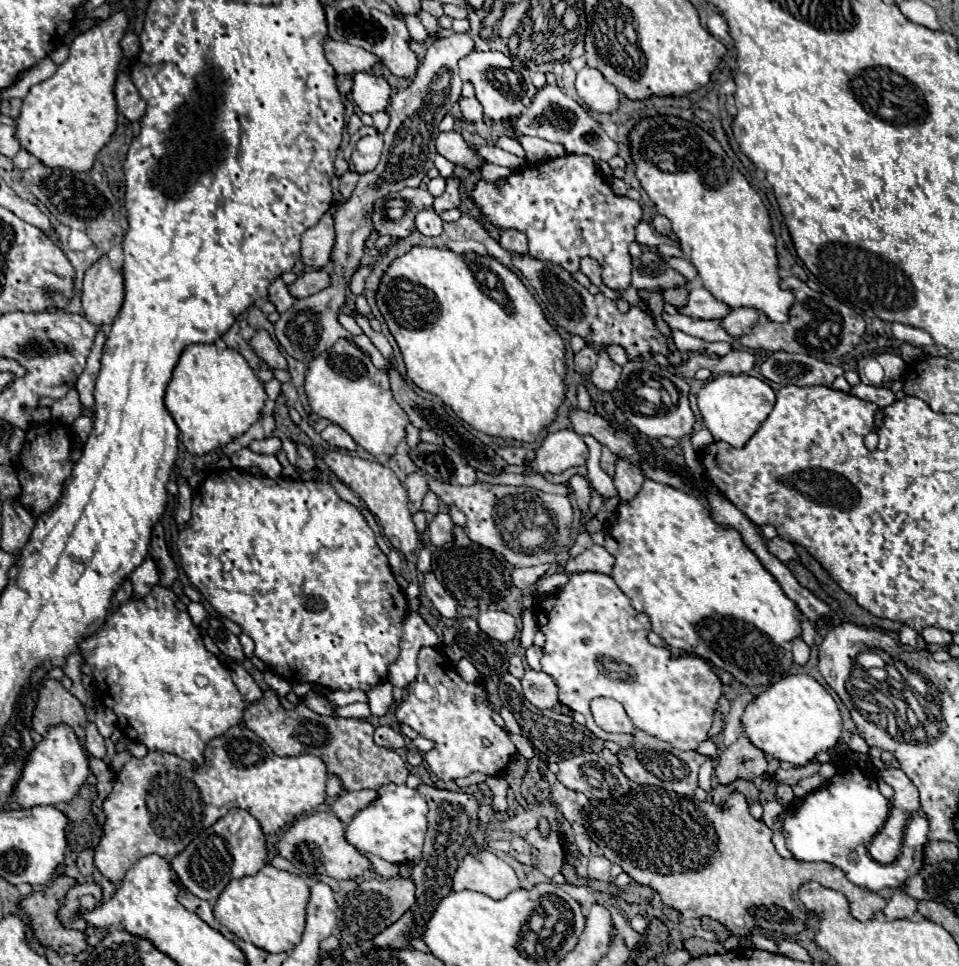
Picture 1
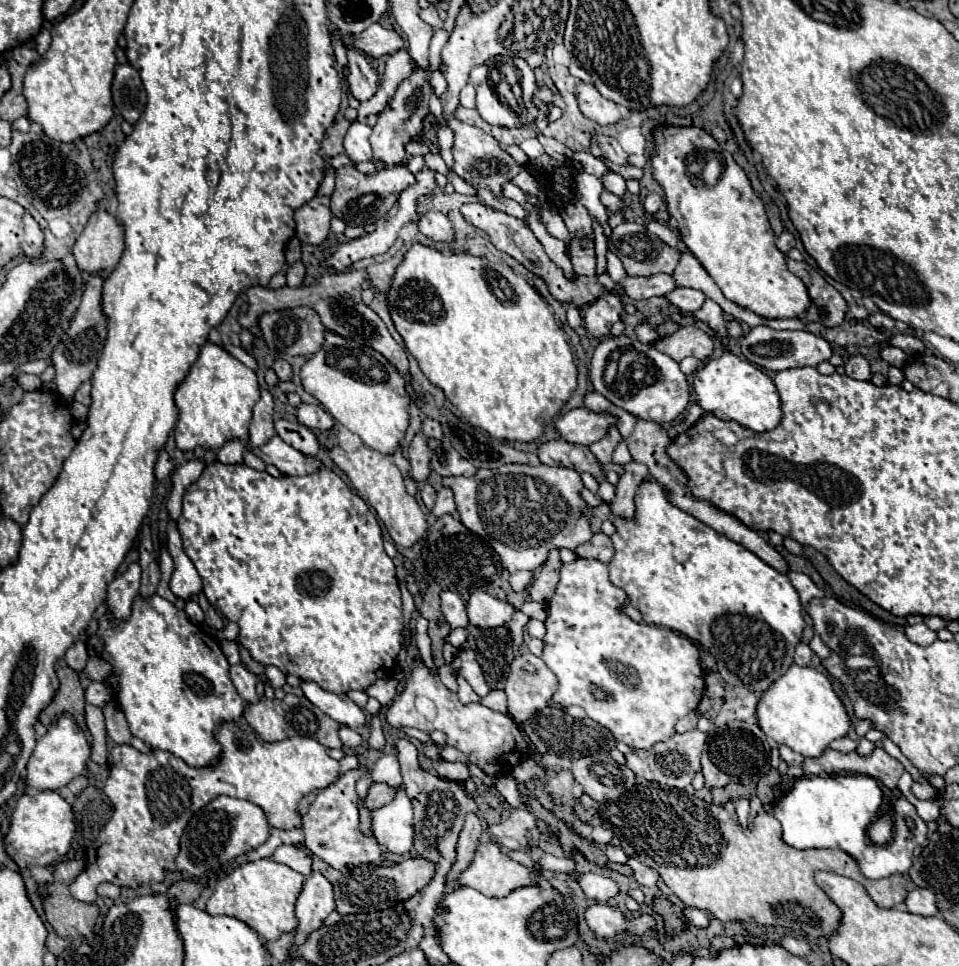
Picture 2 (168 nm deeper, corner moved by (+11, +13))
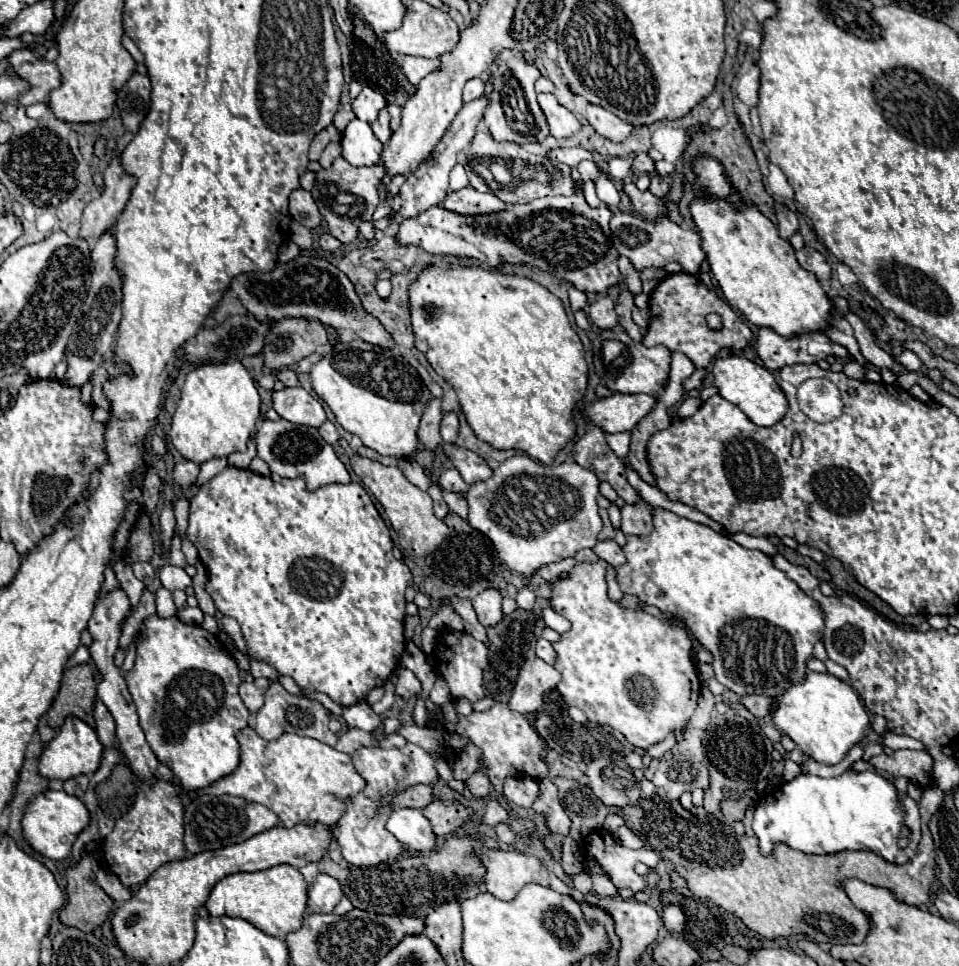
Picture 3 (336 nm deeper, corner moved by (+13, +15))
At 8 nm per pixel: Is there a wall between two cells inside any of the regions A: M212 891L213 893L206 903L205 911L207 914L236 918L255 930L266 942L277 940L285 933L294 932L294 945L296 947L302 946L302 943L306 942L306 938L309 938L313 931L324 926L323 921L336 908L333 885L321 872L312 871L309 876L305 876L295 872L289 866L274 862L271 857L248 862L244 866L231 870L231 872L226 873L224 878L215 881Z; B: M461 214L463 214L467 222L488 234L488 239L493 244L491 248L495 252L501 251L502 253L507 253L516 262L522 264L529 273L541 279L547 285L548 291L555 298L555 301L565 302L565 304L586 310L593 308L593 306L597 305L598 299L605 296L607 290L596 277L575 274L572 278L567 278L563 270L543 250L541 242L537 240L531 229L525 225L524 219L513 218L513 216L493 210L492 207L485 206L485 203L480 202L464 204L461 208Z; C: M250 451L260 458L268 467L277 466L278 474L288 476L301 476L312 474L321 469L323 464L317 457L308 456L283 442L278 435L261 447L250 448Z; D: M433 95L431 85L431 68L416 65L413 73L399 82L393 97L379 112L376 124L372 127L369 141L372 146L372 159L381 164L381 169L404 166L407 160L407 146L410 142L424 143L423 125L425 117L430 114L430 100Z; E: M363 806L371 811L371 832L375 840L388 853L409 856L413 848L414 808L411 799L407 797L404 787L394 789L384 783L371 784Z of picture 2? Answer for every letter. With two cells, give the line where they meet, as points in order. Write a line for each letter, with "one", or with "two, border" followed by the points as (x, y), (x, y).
A: two, border (306, 876), (300, 891), (296, 895), (294, 904), (293, 911), (297, 921), (294, 931)
B: one
C: one
D: one
E: two, border (395, 789), (389, 801), (370, 810)

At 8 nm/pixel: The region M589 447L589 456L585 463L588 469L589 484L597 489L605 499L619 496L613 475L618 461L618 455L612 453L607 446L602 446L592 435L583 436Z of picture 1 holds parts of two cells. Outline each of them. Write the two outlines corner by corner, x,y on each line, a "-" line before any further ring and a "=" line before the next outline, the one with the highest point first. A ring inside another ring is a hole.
590,434
583,436
583,438
589,447
589,456
585,463
588,469
587,479
589,480
589,484
593,485
598,493
603,495
605,499
619,496
616,484
614,484
614,478
610,477
610,475
606,474
606,472
600,468
602,444
=
602,446
600,456
600,468
602,468
606,474
613,477
615,474
615,466
618,461
618,455
612,453
607,446

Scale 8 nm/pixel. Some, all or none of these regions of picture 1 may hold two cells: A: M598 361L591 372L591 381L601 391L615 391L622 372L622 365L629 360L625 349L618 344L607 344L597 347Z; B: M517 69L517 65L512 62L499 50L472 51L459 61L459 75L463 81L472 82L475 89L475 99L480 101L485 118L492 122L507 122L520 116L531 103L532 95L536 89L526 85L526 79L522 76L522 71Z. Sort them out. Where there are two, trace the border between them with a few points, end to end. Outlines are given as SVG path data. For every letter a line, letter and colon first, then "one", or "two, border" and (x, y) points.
A: two, border (608, 346), (606, 351), (621, 366)
B: one

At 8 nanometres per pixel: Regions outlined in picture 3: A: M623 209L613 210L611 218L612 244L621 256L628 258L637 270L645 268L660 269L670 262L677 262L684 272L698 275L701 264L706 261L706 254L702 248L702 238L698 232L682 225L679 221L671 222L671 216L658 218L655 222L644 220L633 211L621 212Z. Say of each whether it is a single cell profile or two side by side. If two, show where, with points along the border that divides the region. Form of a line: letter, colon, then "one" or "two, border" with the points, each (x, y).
A: one

